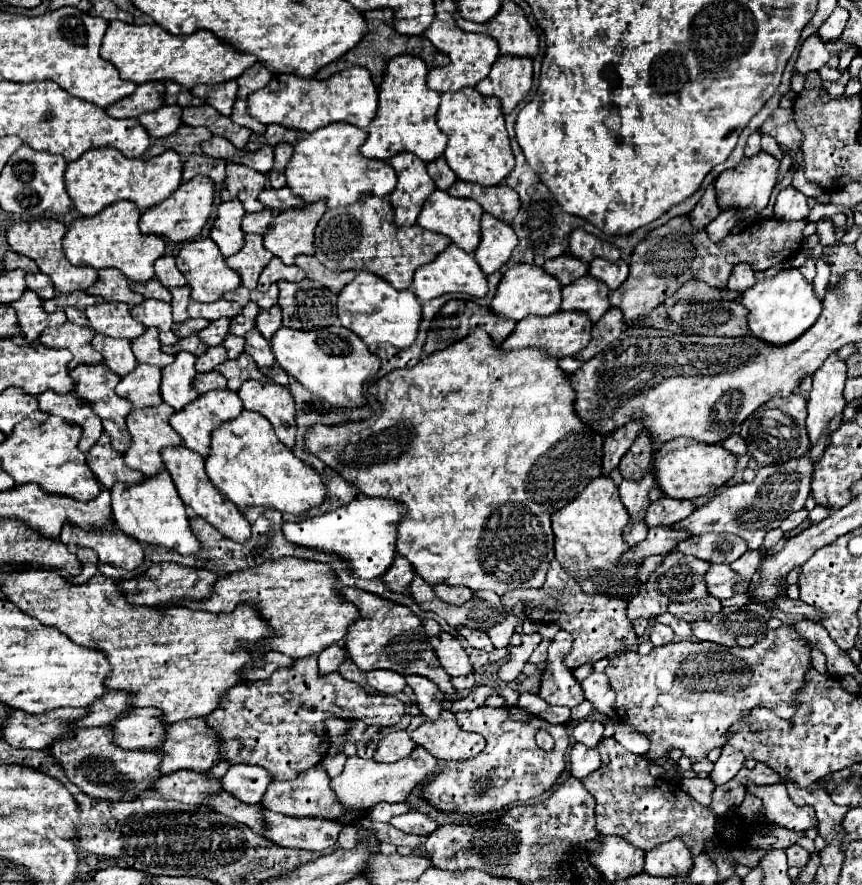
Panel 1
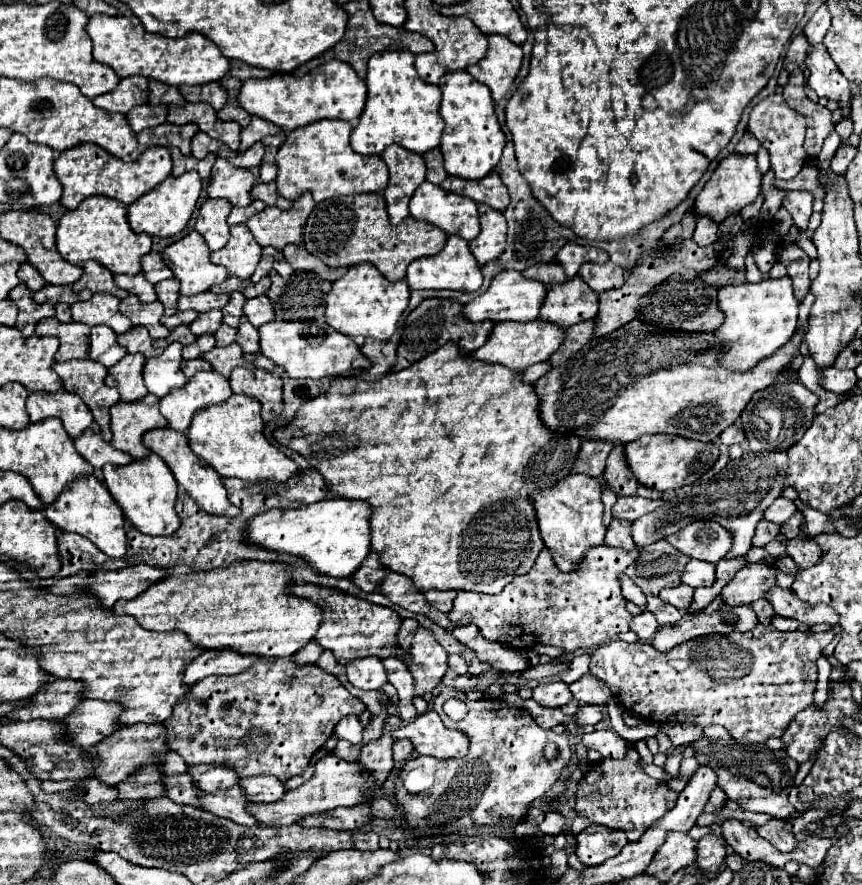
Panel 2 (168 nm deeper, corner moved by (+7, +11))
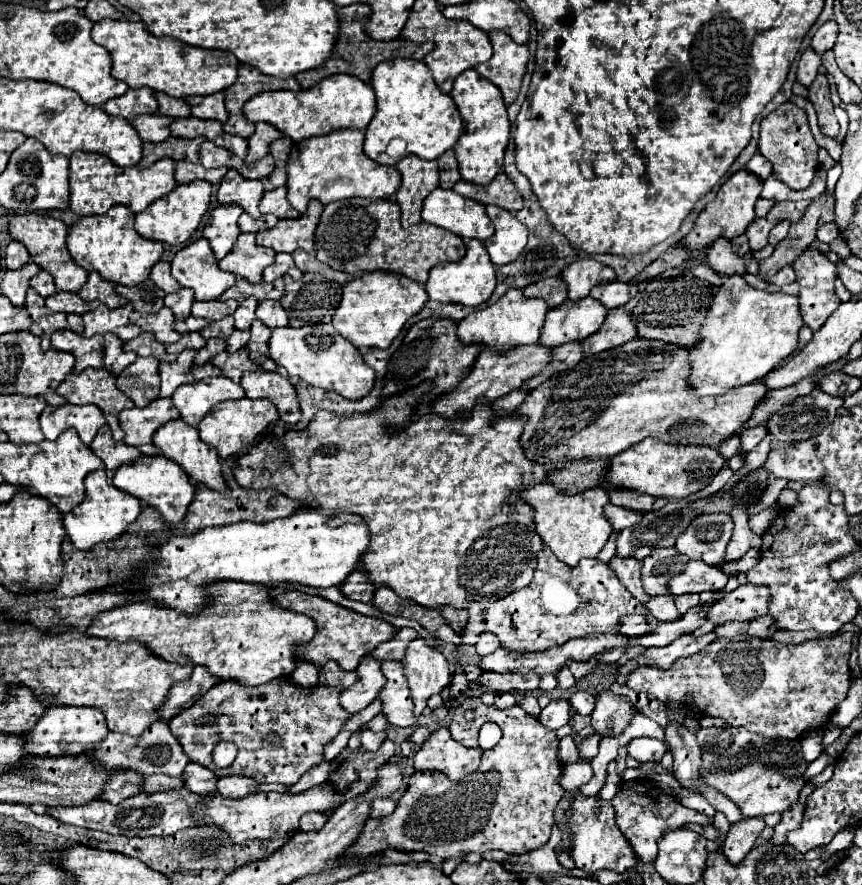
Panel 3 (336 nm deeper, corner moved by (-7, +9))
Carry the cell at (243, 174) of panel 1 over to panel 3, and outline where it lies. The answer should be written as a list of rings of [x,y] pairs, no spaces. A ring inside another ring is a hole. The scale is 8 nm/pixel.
[[[229,170],[217,190],[219,204],[239,204],[249,216],[259,218],[259,202],[263,198],[261,180],[243,180],[239,172]]]

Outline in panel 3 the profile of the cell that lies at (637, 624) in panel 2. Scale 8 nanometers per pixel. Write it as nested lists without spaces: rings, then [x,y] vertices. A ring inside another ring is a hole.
[[[633,614],[633,616],[623,616],[619,618],[619,634],[623,636],[643,636],[649,630],[649,624],[645,622],[645,616]]]

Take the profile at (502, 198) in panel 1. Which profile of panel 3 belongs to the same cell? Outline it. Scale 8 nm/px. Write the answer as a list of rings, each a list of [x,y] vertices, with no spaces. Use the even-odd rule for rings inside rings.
[[[499,172],[499,176],[495,176],[495,180],[487,186],[479,186],[479,184],[459,180],[453,190],[457,194],[461,194],[465,198],[471,198],[475,202],[481,202],[485,206],[495,204],[495,206],[499,206],[503,210],[509,210],[509,212],[517,212],[523,206],[521,194],[517,192],[515,184],[503,172]]]

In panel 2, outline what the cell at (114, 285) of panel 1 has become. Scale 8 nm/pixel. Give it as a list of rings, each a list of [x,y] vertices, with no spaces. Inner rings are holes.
[[[89,260],[83,264],[83,276],[73,284],[73,290],[81,290],[81,288],[89,288],[91,292],[107,292],[107,294],[113,294],[117,296],[119,300],[123,300],[129,292],[127,290],[121,290],[115,280],[113,280],[113,274],[99,262],[95,260]]]

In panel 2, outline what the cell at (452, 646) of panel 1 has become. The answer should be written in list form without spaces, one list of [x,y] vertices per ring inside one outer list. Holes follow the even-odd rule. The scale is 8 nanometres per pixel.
[[[419,628],[415,632],[409,654],[413,660],[407,666],[415,678],[417,696],[421,696],[423,692],[433,690],[441,682],[441,676],[445,676],[449,666],[449,654],[435,640],[435,634],[429,628]]]

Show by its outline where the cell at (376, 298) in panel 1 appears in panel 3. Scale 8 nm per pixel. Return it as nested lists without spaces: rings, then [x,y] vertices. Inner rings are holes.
[[[371,272],[343,286],[343,298],[333,314],[333,328],[355,348],[389,348],[403,324],[427,302],[425,286],[395,272]]]

